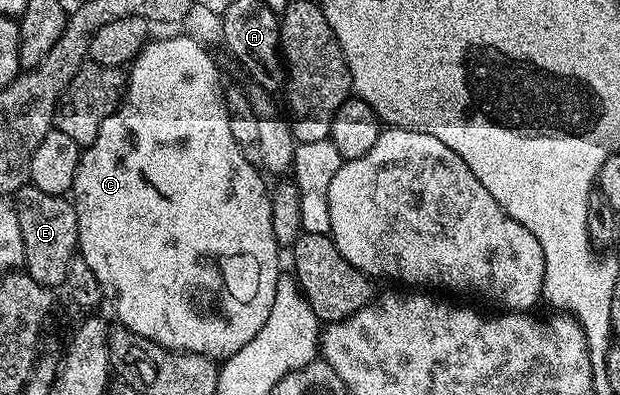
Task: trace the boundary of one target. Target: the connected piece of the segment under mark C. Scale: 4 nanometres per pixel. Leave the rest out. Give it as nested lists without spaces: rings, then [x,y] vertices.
[[[178,34],[170,39],[154,38],[145,44],[128,68],[125,94],[119,110],[107,117],[103,125],[99,125],[95,141],[81,152],[79,169],[75,173],[71,192],[79,225],[77,245],[79,256],[98,278],[104,298],[109,303],[113,302],[113,311],[117,314],[116,322],[120,326],[147,341],[155,341],[160,347],[172,351],[190,351],[214,361],[224,361],[239,353],[239,349],[243,349],[243,345],[247,345],[247,341],[251,341],[251,337],[255,337],[255,333],[263,329],[263,321],[267,321],[271,313],[271,301],[275,301],[279,278],[279,246],[272,229],[272,198],[270,188],[265,188],[266,176],[259,170],[258,164],[243,157],[243,149],[239,149],[235,136],[231,134],[223,82],[221,83],[221,75],[217,72],[217,63],[192,36]]]

